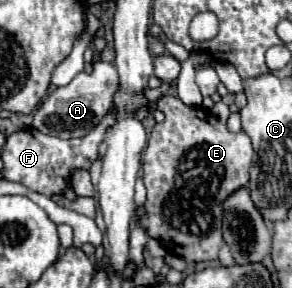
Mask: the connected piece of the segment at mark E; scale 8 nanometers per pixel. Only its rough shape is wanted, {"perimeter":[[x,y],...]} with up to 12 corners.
{"perimeter":[[165,95],[143,151],[145,229],[185,261],[223,245],[253,147]]}

